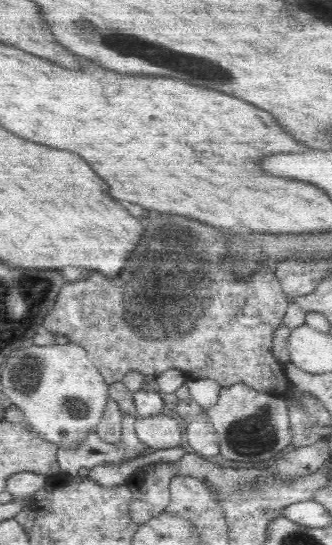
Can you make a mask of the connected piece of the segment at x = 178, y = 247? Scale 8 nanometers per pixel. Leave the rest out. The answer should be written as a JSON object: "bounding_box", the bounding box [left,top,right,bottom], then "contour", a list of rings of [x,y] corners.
{"bounding_box":[43,214,293,395],"contour":[[[162,214],[162,218],[158,216],[156,222],[150,222],[150,230],[146,230],[146,238],[142,238],[142,242],[134,248],[134,252],[128,256],[128,262],[122,270],[122,274],[118,274],[118,278],[106,278],[104,274],[98,274],[98,272],[92,272],[88,274],[84,280],[76,280],[74,284],[66,284],[52,310],[46,315],[43,320],[43,326],[50,333],[58,336],[65,336],[72,342],[82,348],[85,348],[87,352],[92,355],[94,366],[101,371],[101,375],[108,384],[113,382],[122,382],[123,376],[130,371],[138,371],[143,375],[162,374],[165,370],[172,368],[179,368],[183,370],[187,377],[192,380],[198,379],[212,379],[215,380],[221,387],[229,387],[236,383],[244,383],[250,388],[262,391],[263,393],[270,393],[271,395],[288,394],[292,390],[293,386],[289,381],[289,378],[285,375],[283,364],[281,364],[272,352],[273,337],[283,324],[283,318],[289,305],[291,296],[284,293],[274,269],[268,269],[265,267],[260,272],[256,272],[256,275],[252,275],[247,281],[242,281],[238,277],[234,277],[231,274],[232,259],[226,259],[228,262],[224,264],[226,270],[222,270],[224,266],[218,266],[218,258],[222,258],[226,251],[226,242],[230,240],[232,236],[224,234],[224,230],[216,230],[204,222],[198,222],[194,218],[186,218],[186,216],[178,216],[174,214],[170,218],[170,214]]]}

